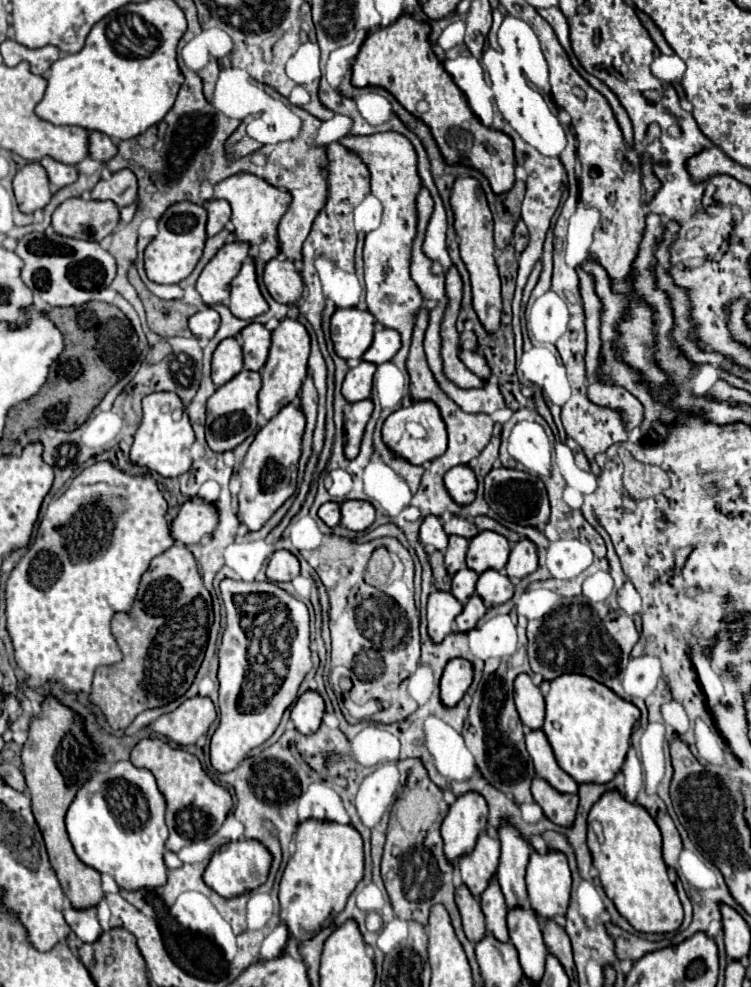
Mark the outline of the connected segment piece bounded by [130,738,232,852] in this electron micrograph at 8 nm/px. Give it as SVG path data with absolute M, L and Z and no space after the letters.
M146 738L134 746L130 762L134 766L150 770L158 782L158 790L166 798L166 826L170 830L170 836L166 840L168 850L180 852L190 842L206 840L216 834L216 830L222 826L226 814L232 808L232 798L226 788L214 784L208 778L196 756L180 748L170 748L158 738Z

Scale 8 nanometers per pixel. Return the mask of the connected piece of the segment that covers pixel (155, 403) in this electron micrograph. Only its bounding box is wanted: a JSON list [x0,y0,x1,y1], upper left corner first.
[130,392,194,478]

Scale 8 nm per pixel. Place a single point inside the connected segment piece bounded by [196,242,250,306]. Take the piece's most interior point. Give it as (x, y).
(213, 285)

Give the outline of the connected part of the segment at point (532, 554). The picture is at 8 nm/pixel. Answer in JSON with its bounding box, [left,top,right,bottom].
[506,540,538,578]

